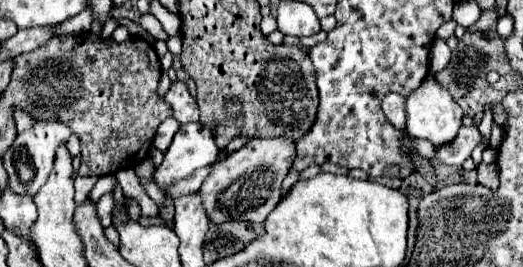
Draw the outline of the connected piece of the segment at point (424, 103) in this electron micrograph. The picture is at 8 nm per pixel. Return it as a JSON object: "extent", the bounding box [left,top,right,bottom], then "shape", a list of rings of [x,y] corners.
{"extent":[406,74,464,146],"shape":[[[428,74],[428,78],[420,84],[418,90],[414,90],[408,100],[406,100],[406,112],[408,112],[408,126],[406,132],[412,138],[424,138],[430,140],[434,146],[442,146],[452,142],[452,138],[456,138],[460,126],[462,126],[462,118],[464,112],[462,108],[452,100],[450,92],[446,88],[442,88],[432,74]]]}

